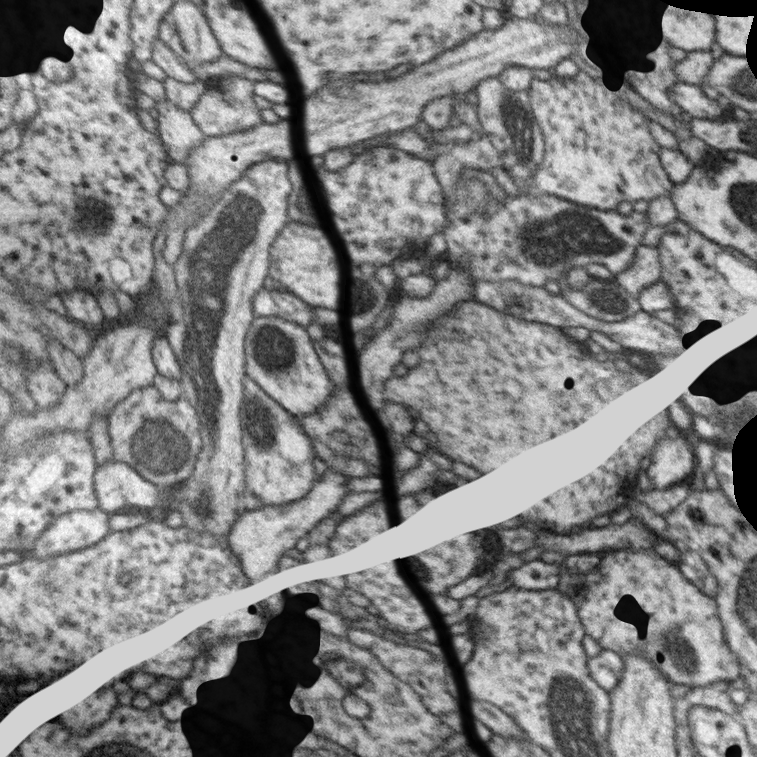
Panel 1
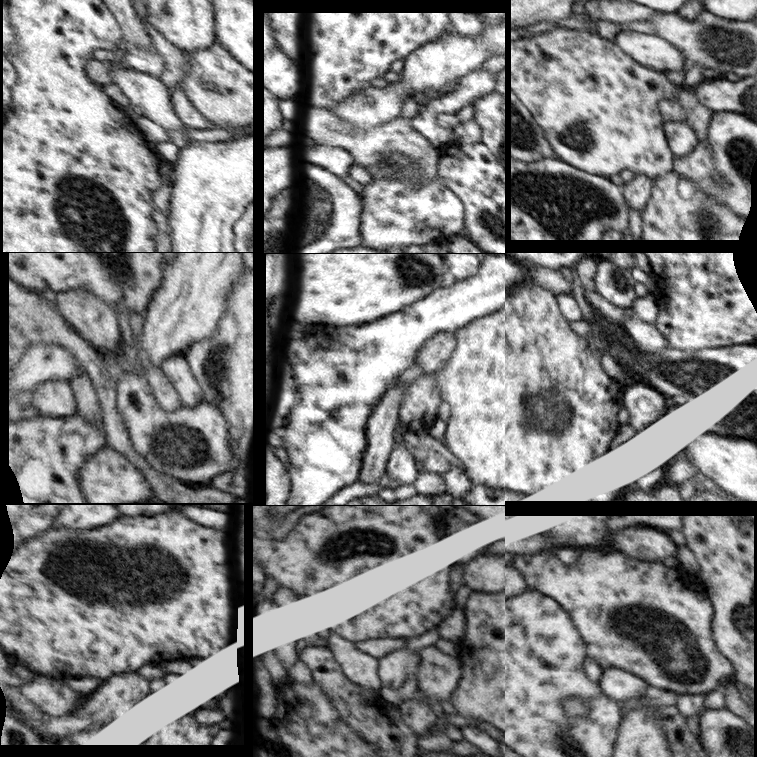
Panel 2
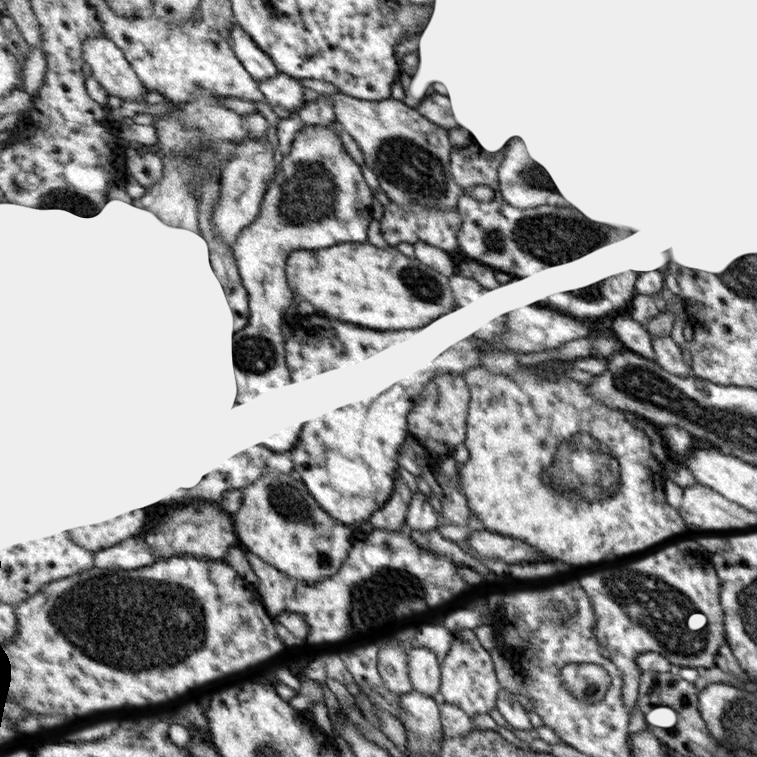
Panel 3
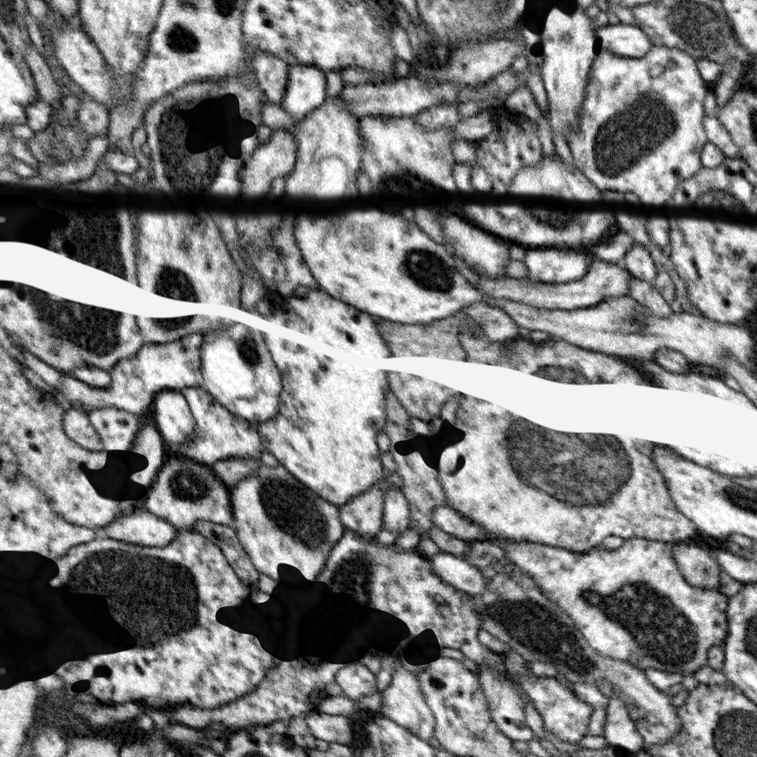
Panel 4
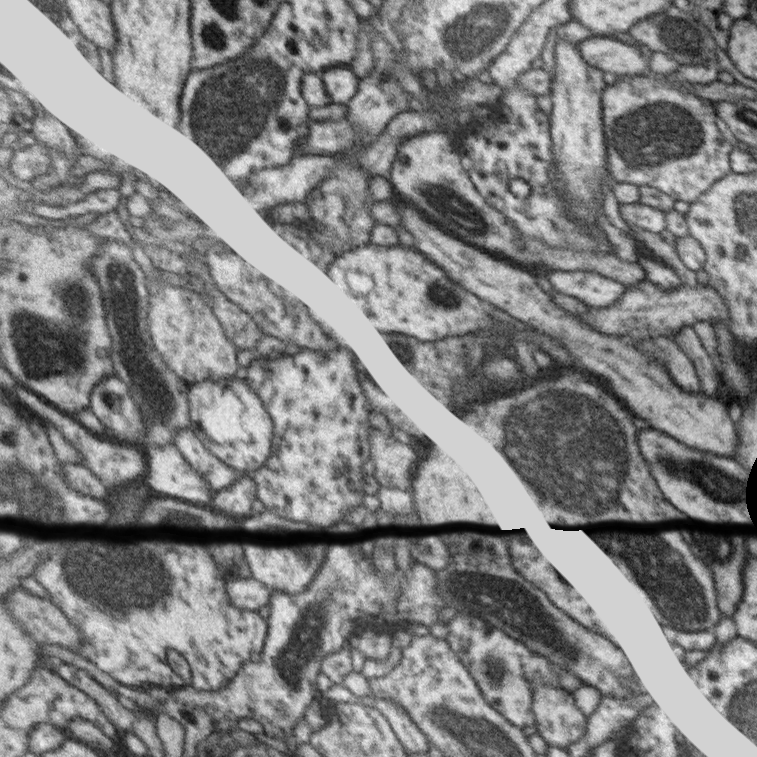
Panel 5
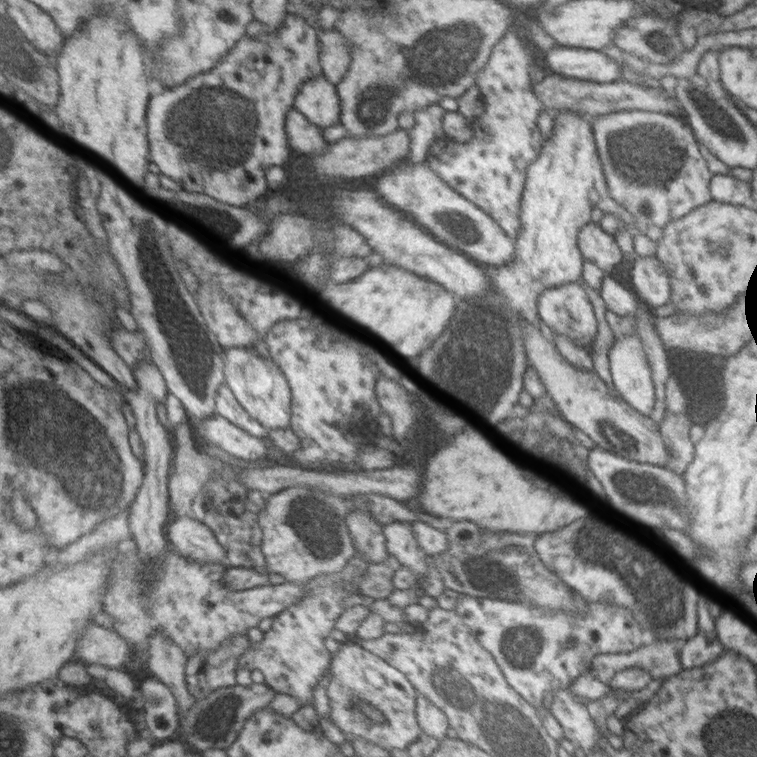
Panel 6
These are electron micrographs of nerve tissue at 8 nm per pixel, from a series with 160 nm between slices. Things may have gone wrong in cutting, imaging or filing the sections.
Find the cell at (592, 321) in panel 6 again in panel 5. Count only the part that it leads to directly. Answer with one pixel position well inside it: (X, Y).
(600, 292)

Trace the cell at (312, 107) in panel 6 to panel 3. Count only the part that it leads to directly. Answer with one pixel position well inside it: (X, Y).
(286, 92)

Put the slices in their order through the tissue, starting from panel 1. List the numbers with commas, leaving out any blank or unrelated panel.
1, 2, 3, 4, 5, 6

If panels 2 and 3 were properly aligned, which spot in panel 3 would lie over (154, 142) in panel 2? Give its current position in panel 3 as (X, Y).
(137, 144)

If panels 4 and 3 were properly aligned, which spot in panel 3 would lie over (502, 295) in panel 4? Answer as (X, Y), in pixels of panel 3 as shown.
(508, 337)

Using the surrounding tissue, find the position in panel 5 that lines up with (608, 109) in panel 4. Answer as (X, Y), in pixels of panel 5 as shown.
(618, 118)

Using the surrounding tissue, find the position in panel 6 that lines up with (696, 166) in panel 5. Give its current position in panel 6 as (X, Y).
(670, 193)

